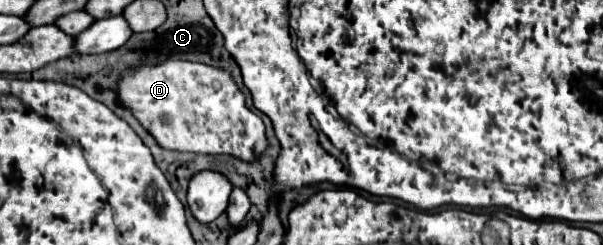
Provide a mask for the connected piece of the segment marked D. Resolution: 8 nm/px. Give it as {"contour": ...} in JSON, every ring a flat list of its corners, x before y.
{"contour":[[169,59,159,65,129,67,119,79,119,105,127,107,141,123,141,127,147,133,151,133,151,137,159,143,159,147,167,151,231,155,235,159,243,159,251,163,257,161,269,147,263,121,247,109,245,95,239,91,231,71,227,69,219,69,203,63,191,63,191,61,177,61,177,59]]}

